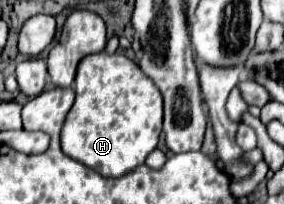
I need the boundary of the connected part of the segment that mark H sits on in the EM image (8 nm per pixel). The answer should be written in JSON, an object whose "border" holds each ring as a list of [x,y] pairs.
{"border":[[[101,52],[79,62],[73,88],[75,104],[61,128],[63,152],[111,178],[143,164],[147,154],[157,148],[163,122],[163,98],[153,80],[125,54]]]}

